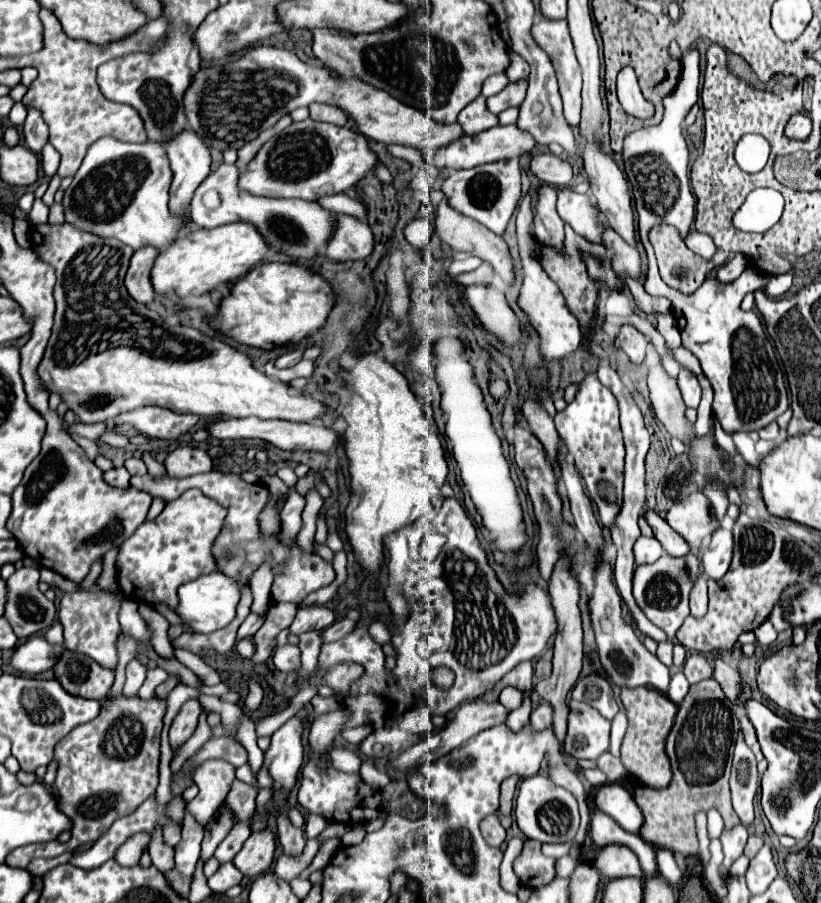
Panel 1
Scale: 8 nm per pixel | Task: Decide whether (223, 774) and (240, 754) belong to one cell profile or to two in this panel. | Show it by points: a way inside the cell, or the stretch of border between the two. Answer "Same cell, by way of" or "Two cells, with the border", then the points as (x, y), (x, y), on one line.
Two cells, with the border (193, 778), (194, 773), (196, 773), (197, 770), (199, 770), (200, 765), (203, 765), (206, 761), (209, 760), (227, 761), (234, 765), (235, 768)

